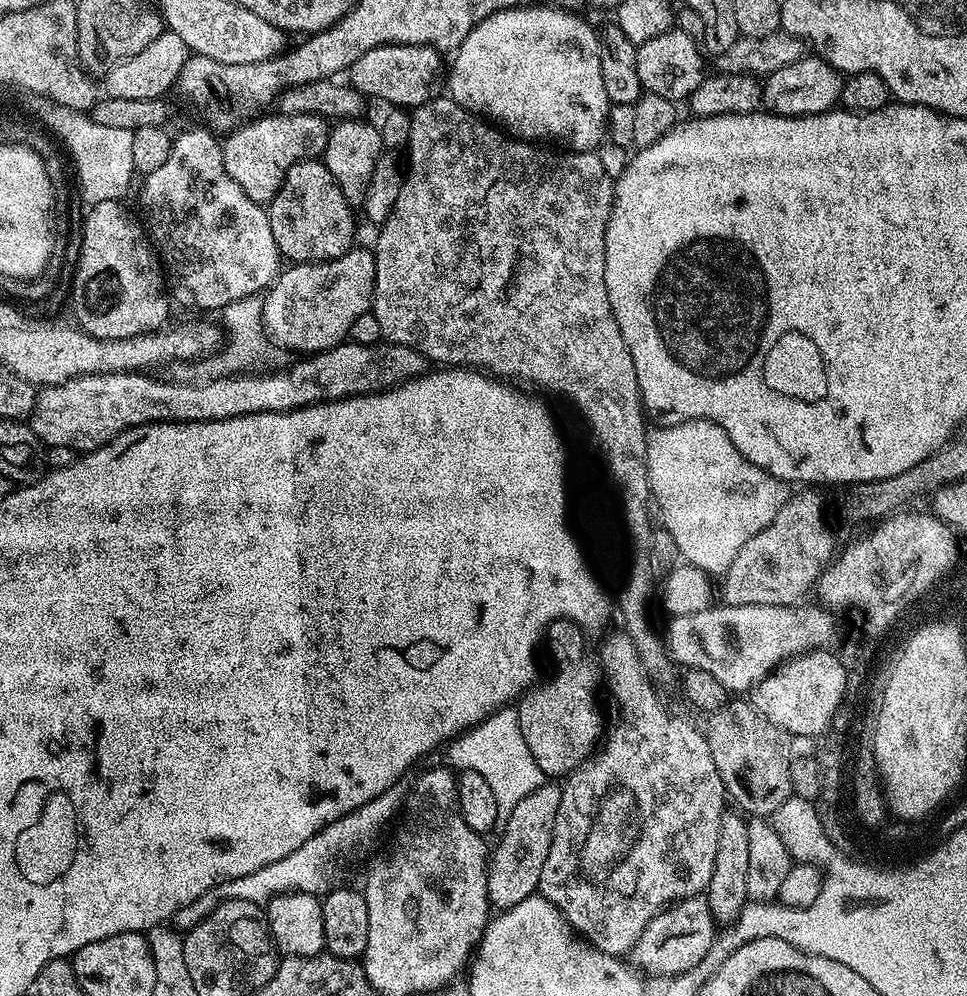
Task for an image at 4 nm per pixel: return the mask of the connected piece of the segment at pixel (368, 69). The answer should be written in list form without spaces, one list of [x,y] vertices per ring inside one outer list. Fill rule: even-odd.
[[[387,44],[386,46],[378,46],[374,50],[366,50],[366,54],[362,54],[362,58],[358,58],[358,62],[354,62],[349,66],[346,73],[347,83],[351,84],[354,90],[358,90],[366,98],[371,98],[372,96],[376,100],[385,100],[388,104],[396,104],[392,106],[399,106],[404,110],[415,110],[420,107],[420,105],[427,102],[427,100],[433,99],[437,95],[438,89],[436,87],[441,87],[442,84],[442,72],[440,76],[440,56],[441,53],[434,48],[428,48],[424,44]]]

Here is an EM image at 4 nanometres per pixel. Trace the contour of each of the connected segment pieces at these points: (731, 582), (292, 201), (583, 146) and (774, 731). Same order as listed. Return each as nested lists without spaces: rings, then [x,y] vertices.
[[[812,486],[799,490],[801,492],[793,491],[789,495],[766,530],[758,530],[758,534],[738,550],[738,558],[734,558],[722,576],[723,603],[734,606],[796,606],[811,588],[813,591],[817,587],[820,576],[834,559],[836,540],[824,517],[824,496],[820,493],[823,491]]]
[[[319,159],[303,160],[286,174],[278,194],[266,208],[270,218],[270,230],[274,233],[274,242],[278,242],[278,250],[285,261],[298,264],[314,264],[327,262],[346,254],[354,246],[352,240],[356,236],[356,220],[352,217],[353,205],[342,194],[338,182],[334,182],[334,174]]]
[[[533,6],[530,8],[511,8],[510,10],[502,10],[490,14],[478,26],[474,26],[474,30],[470,30],[470,34],[466,34],[466,38],[455,49],[452,60],[452,73],[447,73],[446,88],[450,93],[451,99],[456,100],[459,104],[470,113],[473,113],[485,121],[491,122],[493,125],[499,126],[505,133],[511,134],[513,137],[519,138],[525,142],[548,142],[544,140],[561,140],[565,149],[574,152],[591,152],[599,149],[602,141],[606,136],[608,128],[608,113],[610,111],[610,101],[606,94],[606,86],[602,86],[602,62],[600,61],[600,37],[597,29],[591,28],[586,21],[572,10],[563,8],[554,8],[545,6]]]
[[[732,698],[722,710],[711,713],[707,717],[708,728],[706,735],[710,746],[710,758],[714,758],[714,766],[718,770],[718,778],[722,778],[725,793],[737,804],[735,807],[741,813],[749,817],[771,817],[773,812],[793,795],[792,783],[790,782],[790,762],[794,755],[793,737],[782,731],[774,722],[770,722],[752,707],[751,703],[744,698]]]

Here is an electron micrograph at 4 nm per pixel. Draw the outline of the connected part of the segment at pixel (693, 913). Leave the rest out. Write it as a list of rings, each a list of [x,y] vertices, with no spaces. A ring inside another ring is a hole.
[[[707,895],[687,896],[658,913],[648,923],[646,930],[642,930],[636,944],[631,948],[631,963],[641,973],[649,972],[652,976],[673,978],[682,975],[684,971],[690,971],[698,962],[702,962],[702,958],[706,958],[706,950],[710,950],[712,939],[717,933],[718,925],[712,917]]]

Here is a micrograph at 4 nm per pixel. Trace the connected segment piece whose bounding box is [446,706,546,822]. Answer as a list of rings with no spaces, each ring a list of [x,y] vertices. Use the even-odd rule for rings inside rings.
[[[512,706],[498,709],[475,728],[457,736],[447,745],[447,752],[447,763],[453,769],[474,770],[474,774],[482,774],[482,778],[486,778],[494,798],[498,798],[498,818],[501,822],[510,818],[510,812],[518,806],[518,802],[522,802],[522,798],[526,798],[526,794],[534,794],[534,790],[546,783],[543,770],[538,762],[534,762],[530,746],[526,746],[526,738],[522,738],[519,711]]]

